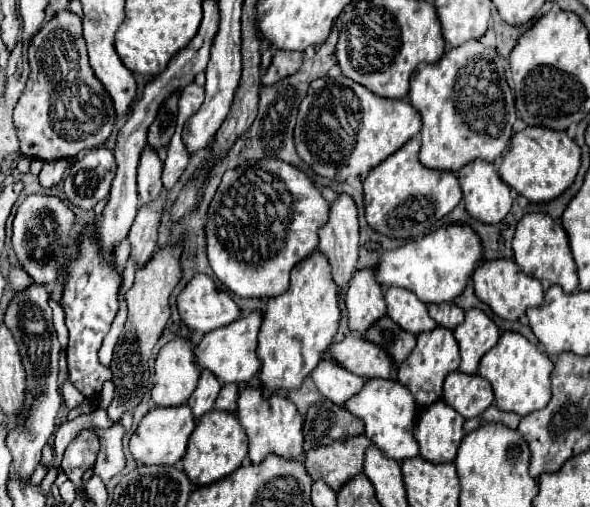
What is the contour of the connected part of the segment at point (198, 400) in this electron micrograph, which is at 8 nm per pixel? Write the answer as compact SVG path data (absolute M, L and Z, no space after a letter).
M208 370L202 372L198 386L188 400L188 406L196 420L200 420L206 412L210 412L214 408L214 400L216 400L216 394L220 392L220 386L222 384L216 382L216 378L212 378L212 374L208 374Z

